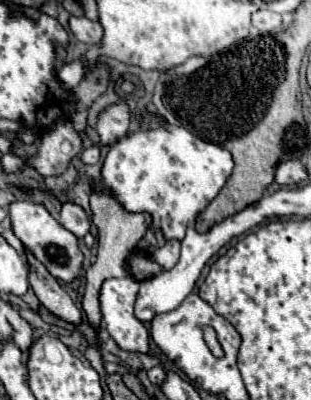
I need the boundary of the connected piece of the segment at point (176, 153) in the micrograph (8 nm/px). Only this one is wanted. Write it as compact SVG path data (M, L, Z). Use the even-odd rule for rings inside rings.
M166 124L164 128L156 128L156 130L132 132L130 136L122 138L118 144L110 146L106 160L102 164L102 182L106 190L110 190L110 194L114 194L118 202L122 202L122 206L126 206L126 210L148 212L152 216L152 224L150 224L152 232L160 230L166 240L170 238L182 240L188 224L196 220L200 210L204 210L218 196L226 180L230 178L232 168L234 168L234 160L226 148L202 140L192 132L188 132L186 128Z

